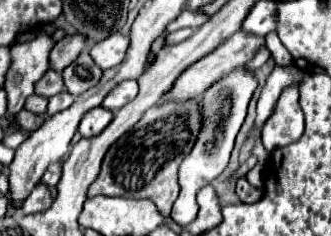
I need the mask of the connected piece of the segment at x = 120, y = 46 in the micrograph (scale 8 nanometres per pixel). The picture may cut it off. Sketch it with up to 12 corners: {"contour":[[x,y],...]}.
{"contour":[[113,33],[89,53],[105,69],[125,59],[129,37]]}

